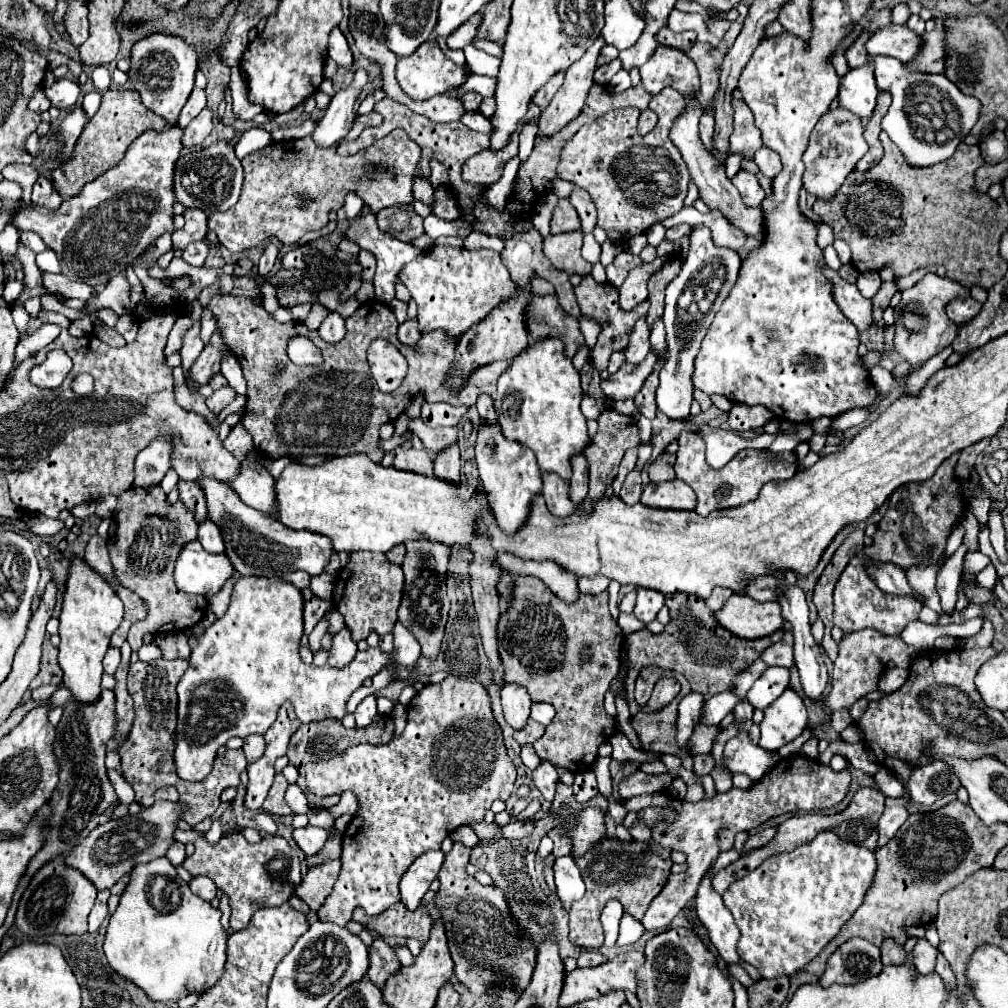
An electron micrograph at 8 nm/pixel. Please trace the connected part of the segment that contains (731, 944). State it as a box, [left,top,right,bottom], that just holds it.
[695,849,741,963]

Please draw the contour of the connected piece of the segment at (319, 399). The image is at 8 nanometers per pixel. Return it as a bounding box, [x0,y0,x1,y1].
[207,295,507,461]

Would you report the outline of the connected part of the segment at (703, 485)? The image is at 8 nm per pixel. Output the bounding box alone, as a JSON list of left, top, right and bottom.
[675,433,799,515]

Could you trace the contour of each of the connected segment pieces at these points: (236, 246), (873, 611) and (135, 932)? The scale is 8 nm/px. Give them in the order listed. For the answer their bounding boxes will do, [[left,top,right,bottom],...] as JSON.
[[209,129,421,253],[833,557,923,635],[103,857,229,1001]]

